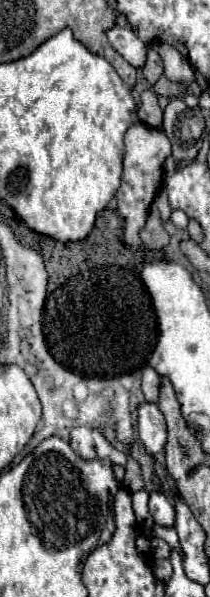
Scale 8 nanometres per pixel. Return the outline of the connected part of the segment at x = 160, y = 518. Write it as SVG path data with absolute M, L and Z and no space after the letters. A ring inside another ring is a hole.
M153 491L149 495L149 513L155 519L155 523L171 527L173 525L173 503L161 493L161 491Z

